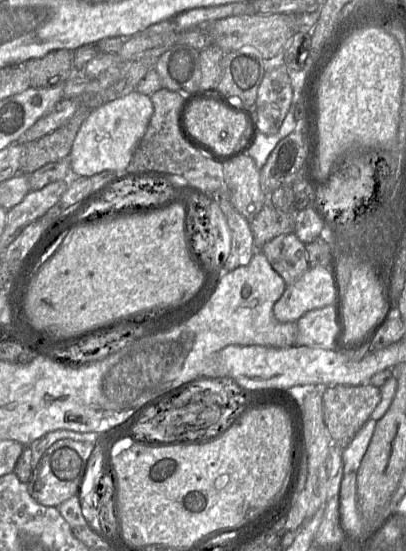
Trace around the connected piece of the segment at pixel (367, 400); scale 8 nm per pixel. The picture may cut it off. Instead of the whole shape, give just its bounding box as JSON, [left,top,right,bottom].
[323,382,382,446]

